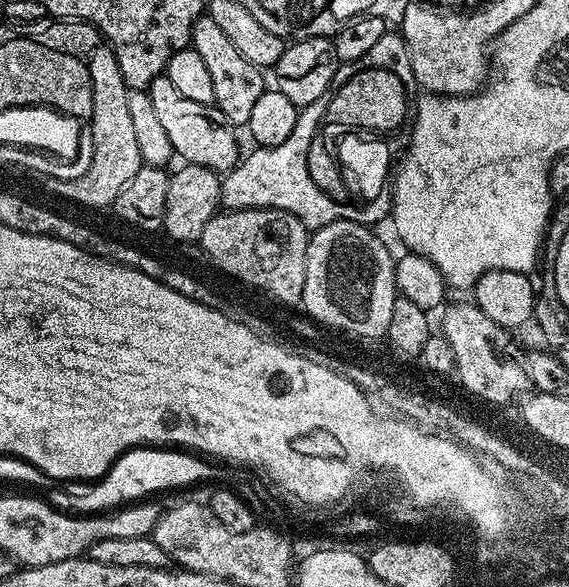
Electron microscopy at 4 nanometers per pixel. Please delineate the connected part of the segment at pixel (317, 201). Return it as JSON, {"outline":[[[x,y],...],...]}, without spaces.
{"outline":[[[327,97],[316,98],[316,102],[305,105],[296,118],[296,126],[292,126],[292,134],[280,146],[271,148],[255,147],[230,173],[222,176],[222,203],[226,210],[236,208],[275,208],[284,210],[296,218],[308,230],[323,228],[332,222],[343,219],[343,205],[339,201],[328,198],[324,190],[312,182],[308,174],[308,150],[319,135],[318,123],[323,123],[326,115]]]}

